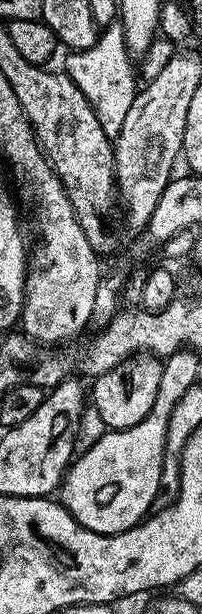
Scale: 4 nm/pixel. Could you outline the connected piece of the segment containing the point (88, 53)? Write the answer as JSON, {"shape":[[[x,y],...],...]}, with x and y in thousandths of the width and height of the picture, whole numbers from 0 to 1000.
{"shape":[[[594,33],[515,42],[450,78],[366,81],[322,91],[332,93],[312,116],[411,148],[416,158],[450,168],[510,217],[569,226],[604,212],[634,176],[663,168],[663,158],[688,150],[688,137],[678,138],[668,112],[649,99],[658,93],[624,75],[614,44]]]}

